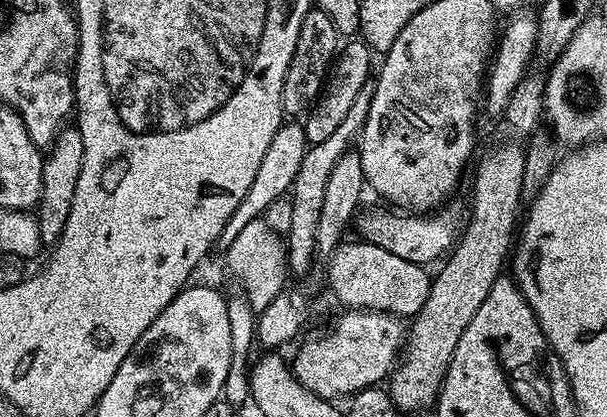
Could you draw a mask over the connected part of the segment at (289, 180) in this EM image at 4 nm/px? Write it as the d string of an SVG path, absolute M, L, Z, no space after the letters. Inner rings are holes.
M295 120L284 121L283 125L279 127L279 131L273 136L265 156L261 159L261 168L257 168L257 176L253 176L253 184L249 184L249 192L245 192L245 200L241 200L236 211L229 216L228 223L222 228L221 236L216 242L218 251L225 252L249 222L260 219L268 207L274 202L280 201L290 191L308 147L309 143L302 125Z

